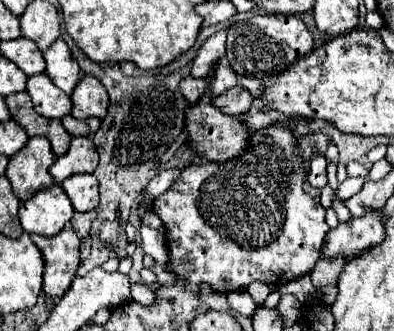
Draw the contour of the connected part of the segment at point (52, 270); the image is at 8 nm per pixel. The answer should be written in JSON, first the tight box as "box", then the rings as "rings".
{"box":[31,227,81,297],"rings":[[[65,227],[55,237],[31,235],[33,243],[43,253],[43,293],[47,297],[61,297],[81,263],[79,259],[79,237],[71,227]]]}

